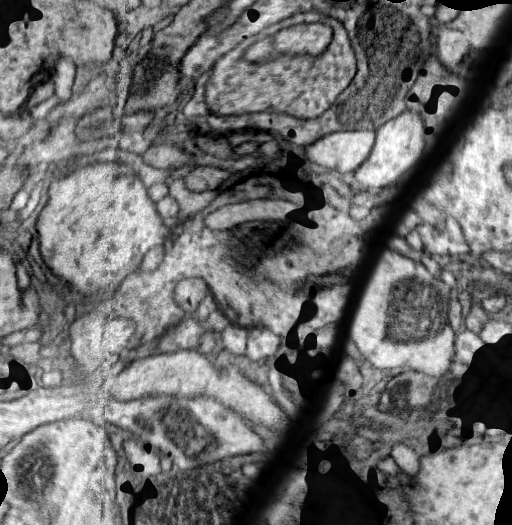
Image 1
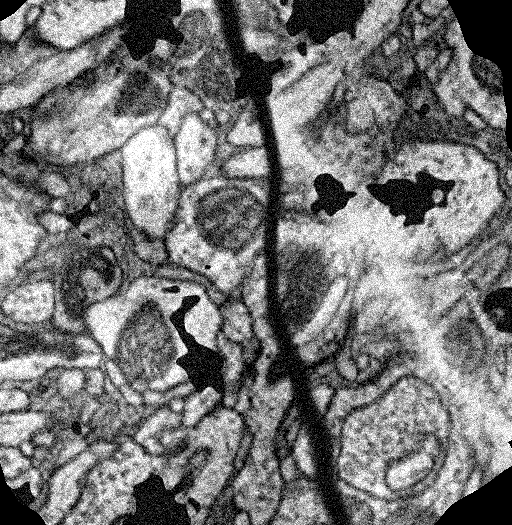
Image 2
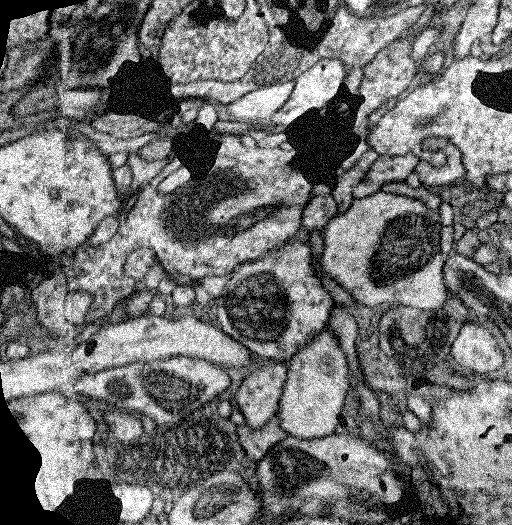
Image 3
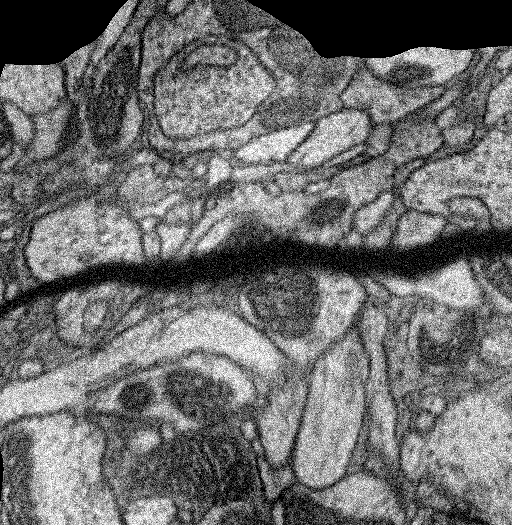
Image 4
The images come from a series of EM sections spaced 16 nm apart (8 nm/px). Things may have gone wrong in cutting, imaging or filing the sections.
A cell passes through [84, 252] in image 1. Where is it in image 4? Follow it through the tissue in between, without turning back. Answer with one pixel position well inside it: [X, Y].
[88, 252]

